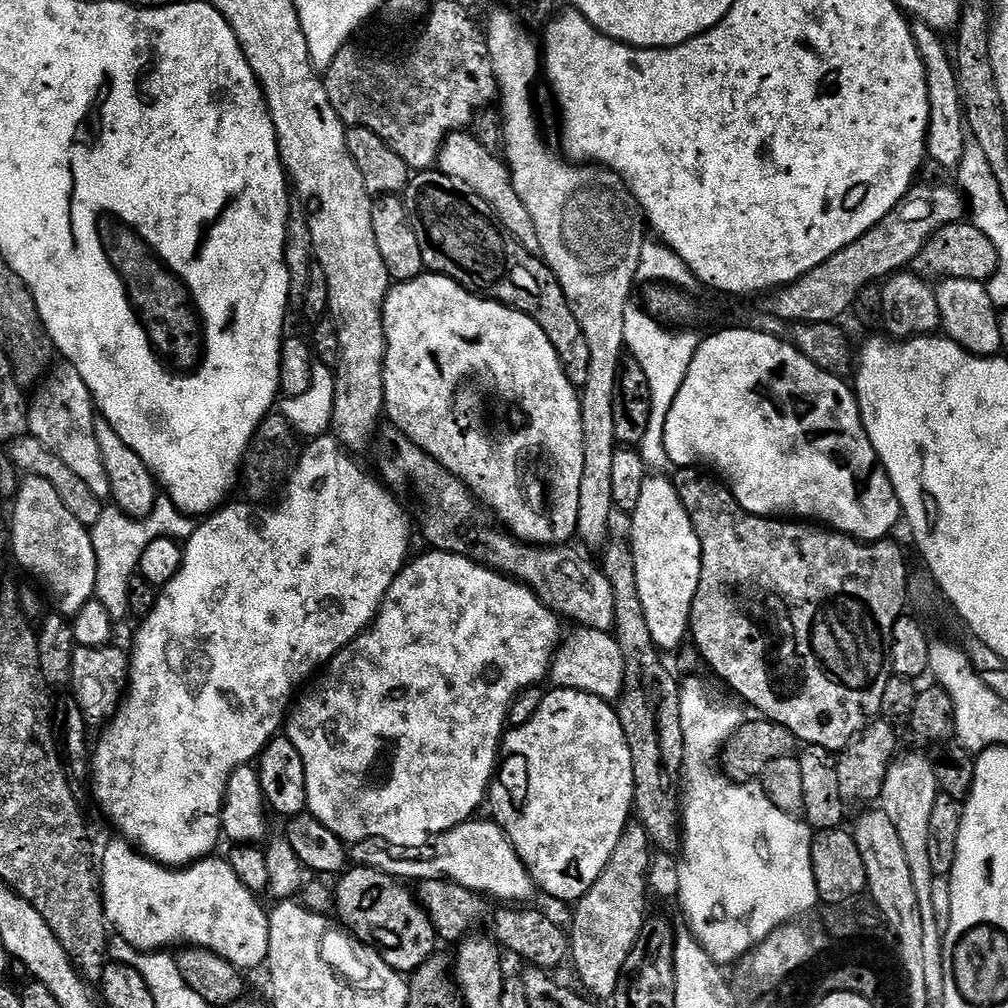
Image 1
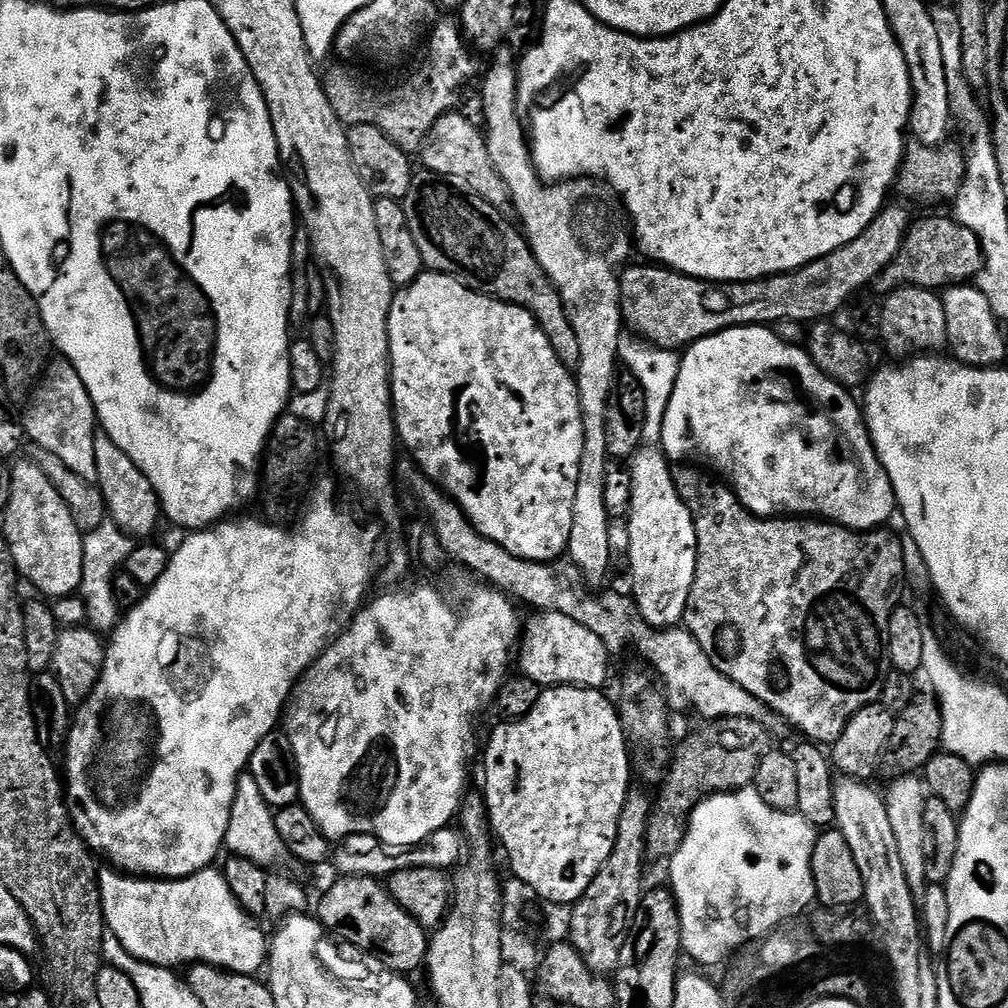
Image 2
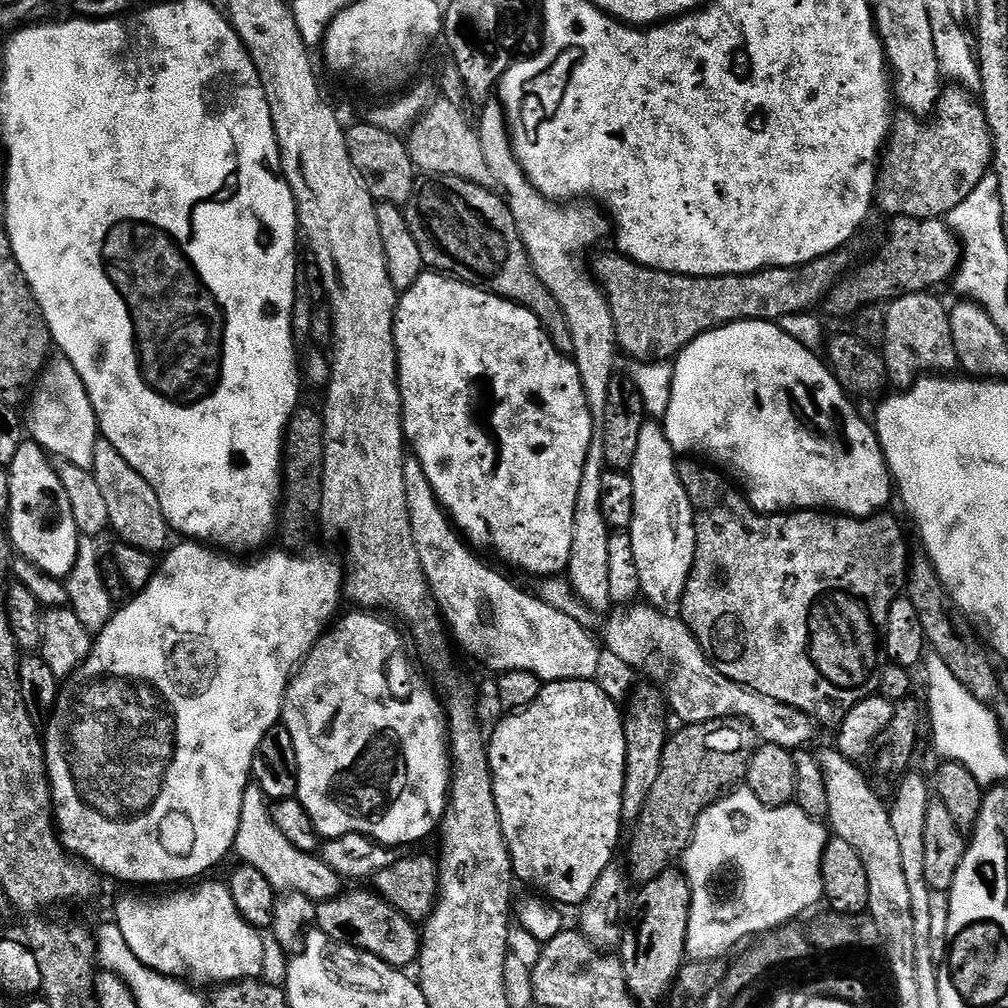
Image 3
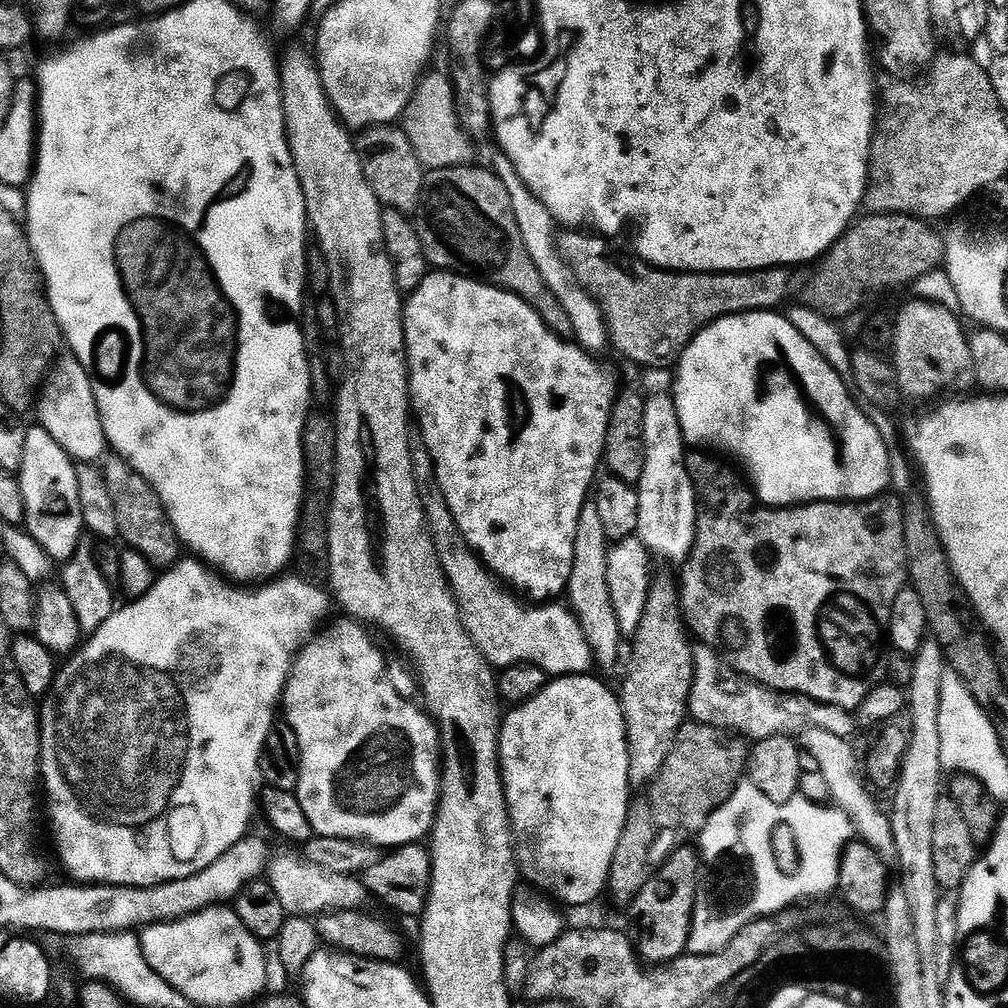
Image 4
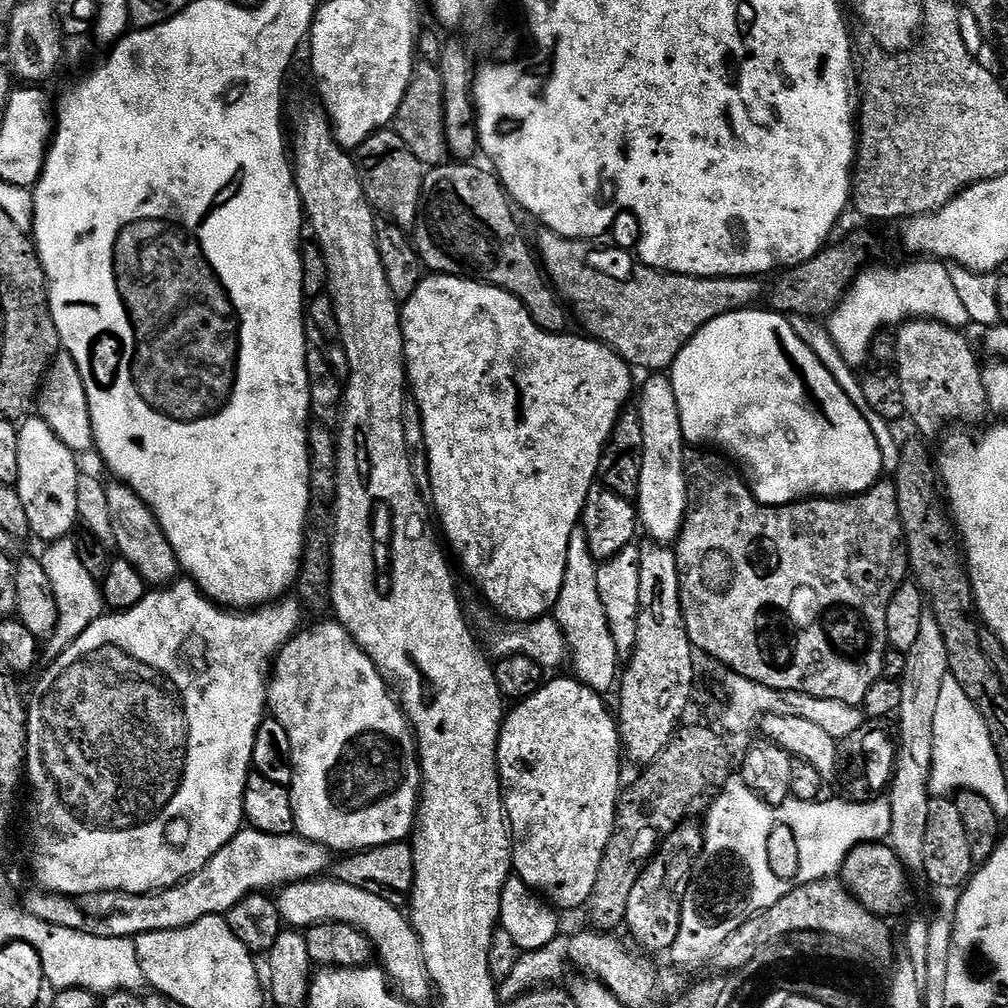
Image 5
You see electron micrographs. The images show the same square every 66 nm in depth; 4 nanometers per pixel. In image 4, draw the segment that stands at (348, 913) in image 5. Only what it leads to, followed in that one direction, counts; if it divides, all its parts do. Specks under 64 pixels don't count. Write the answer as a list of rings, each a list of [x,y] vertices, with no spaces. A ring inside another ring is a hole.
[[[274,856],[266,872],[273,897],[280,901],[289,917],[319,918],[330,912],[354,912],[369,907],[370,893],[363,879],[330,874],[322,870],[322,866],[314,866],[309,860],[296,856]]]

